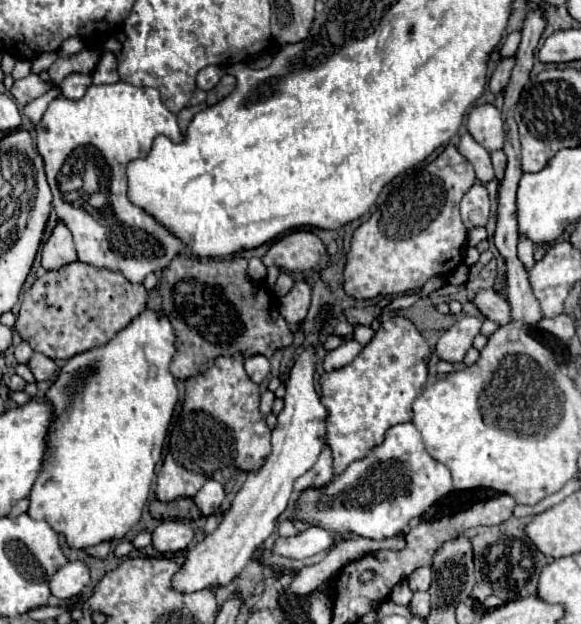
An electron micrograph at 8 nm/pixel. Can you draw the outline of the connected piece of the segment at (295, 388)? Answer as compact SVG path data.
M308 348L296 360L290 378L286 382L284 408L278 414L278 424L272 430L272 450L264 458L264 464L256 472L248 472L248 478L242 490L236 494L228 514L220 522L220 526L208 534L202 542L188 550L180 570L172 576L172 588L182 594L192 594L206 588L218 588L230 584L242 568L252 560L260 544L276 530L278 516L286 510L292 484L298 476L308 472L320 450L324 448L326 434L326 418L328 410L320 404L320 398L314 390L314 368L318 358L314 350Z

